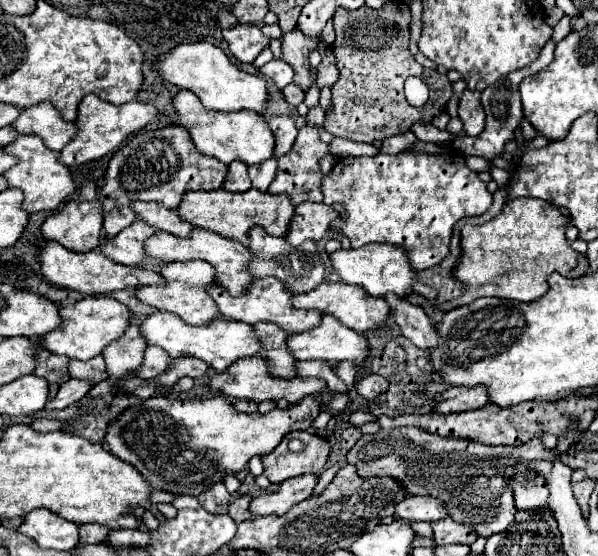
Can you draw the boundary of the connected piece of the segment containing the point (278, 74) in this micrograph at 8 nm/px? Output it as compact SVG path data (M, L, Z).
M270 60L268 64L264 64L264 66L260 68L260 72L262 72L264 76L272 78L280 90L294 80L294 70L292 70L292 66L286 64L284 60Z

